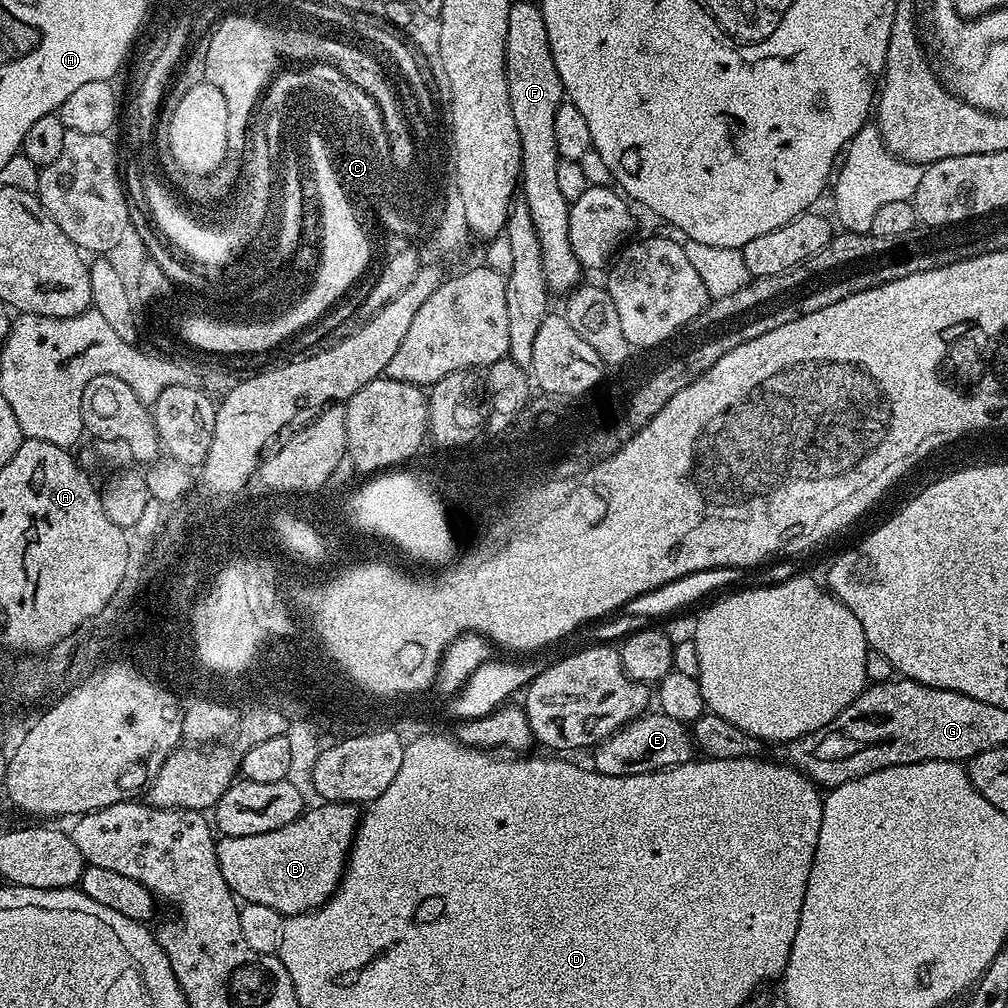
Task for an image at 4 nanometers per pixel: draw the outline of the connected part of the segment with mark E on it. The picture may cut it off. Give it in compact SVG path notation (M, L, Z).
M648 710L643 716L622 725L613 736L595 745L591 767L602 774L629 776L676 768L694 759L694 741L689 725L667 717L662 711Z

